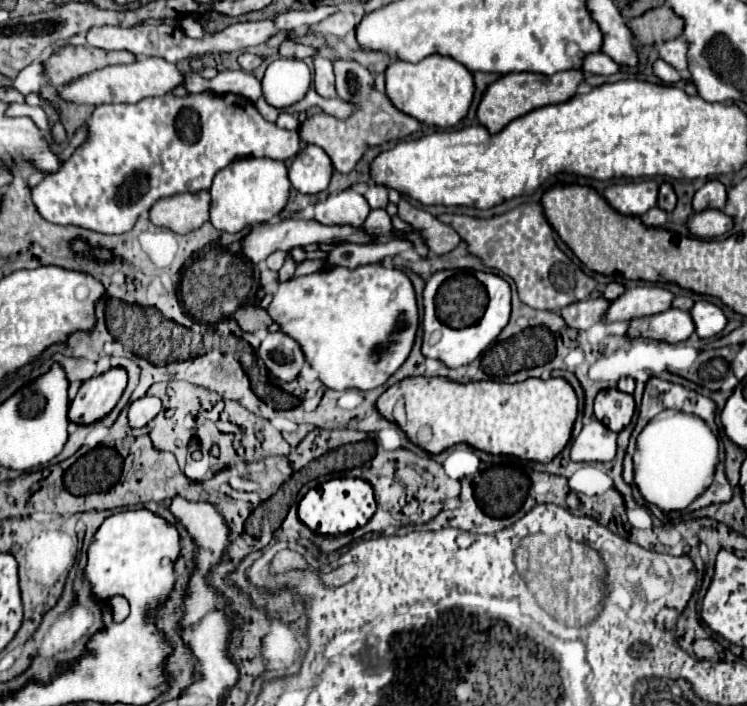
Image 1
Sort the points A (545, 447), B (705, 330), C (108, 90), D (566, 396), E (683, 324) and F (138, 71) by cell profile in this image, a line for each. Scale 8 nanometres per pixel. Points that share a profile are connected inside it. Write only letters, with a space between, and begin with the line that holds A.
A D
B
C F
E

